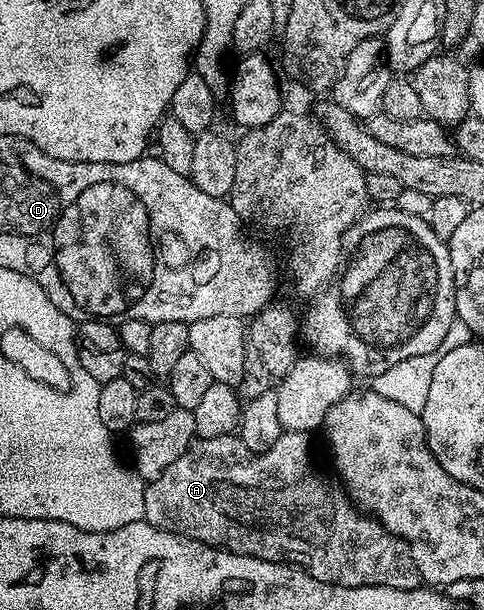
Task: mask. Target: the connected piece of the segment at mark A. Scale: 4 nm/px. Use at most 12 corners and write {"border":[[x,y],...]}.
{"border":[[282,431],[146,484],[163,531],[343,587],[422,588],[402,537]]}

